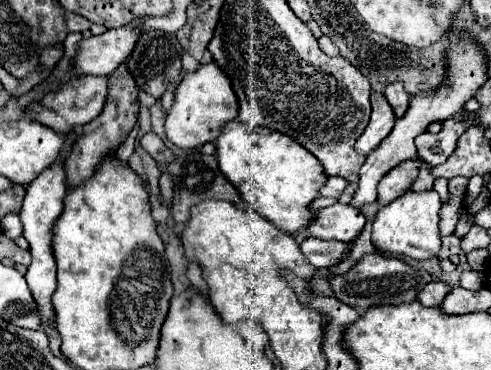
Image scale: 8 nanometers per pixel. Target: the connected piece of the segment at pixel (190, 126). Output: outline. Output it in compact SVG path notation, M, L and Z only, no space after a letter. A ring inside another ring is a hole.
M214 64L200 66L196 72L188 72L178 88L176 88L176 100L172 110L166 116L166 136L168 140L184 150L192 150L198 146L204 146L206 142L216 142L222 124L234 120L238 116L238 100L230 86L230 80L224 76L224 72Z

